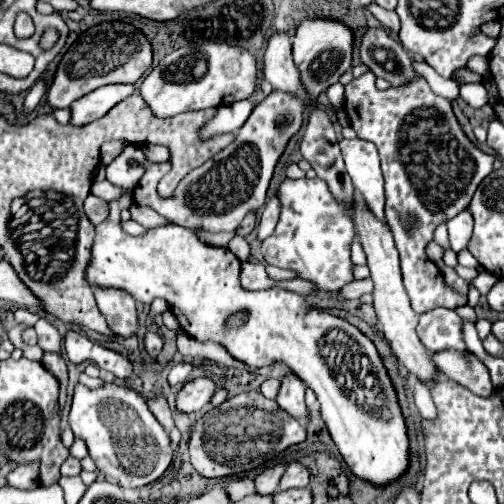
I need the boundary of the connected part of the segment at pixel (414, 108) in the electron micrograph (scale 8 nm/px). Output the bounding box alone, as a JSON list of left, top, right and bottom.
[344,71,492,313]

